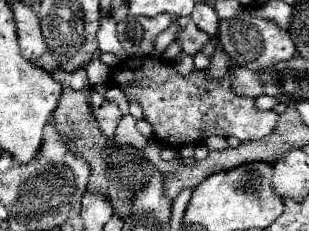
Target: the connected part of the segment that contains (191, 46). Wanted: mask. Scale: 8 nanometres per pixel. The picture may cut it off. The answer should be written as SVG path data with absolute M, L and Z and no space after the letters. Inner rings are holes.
M179 17L177 19L179 25L181 25L181 31L177 35L181 47L183 47L183 53L185 55L195 55L199 49L203 49L203 45L209 41L209 35L205 35L193 21L191 17Z

